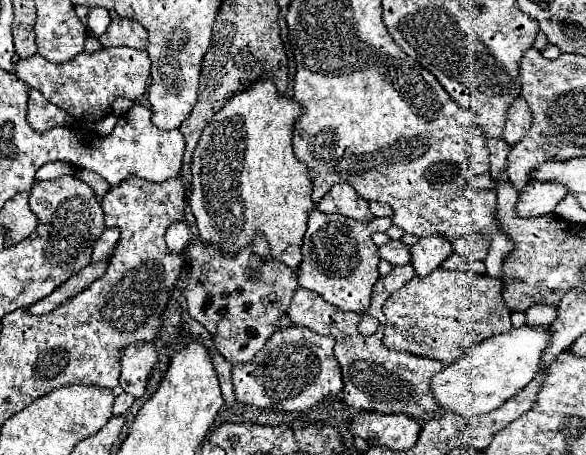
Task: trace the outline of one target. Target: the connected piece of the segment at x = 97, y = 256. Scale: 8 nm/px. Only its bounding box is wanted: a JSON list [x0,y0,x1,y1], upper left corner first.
[91,227,119,263]

